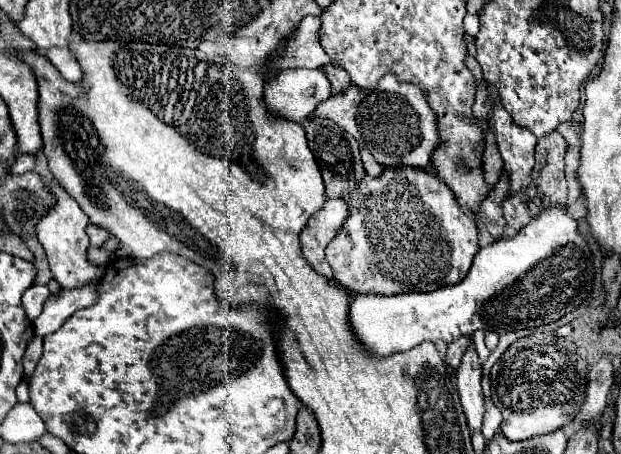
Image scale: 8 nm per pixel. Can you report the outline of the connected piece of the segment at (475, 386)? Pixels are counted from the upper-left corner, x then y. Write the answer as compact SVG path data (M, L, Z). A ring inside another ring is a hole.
M473 347L465 353L457 369L457 391L463 403L471 433L481 431L483 415L485 415L485 395L481 391L481 363Z

